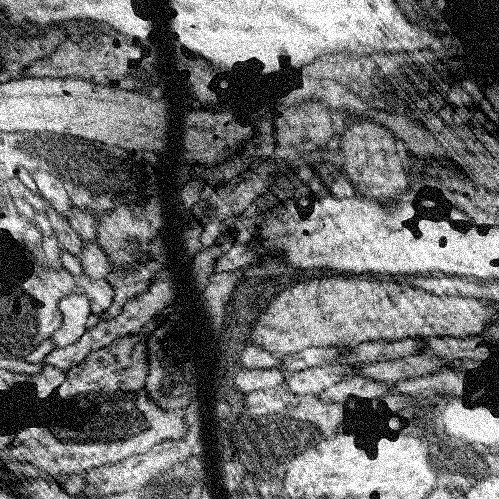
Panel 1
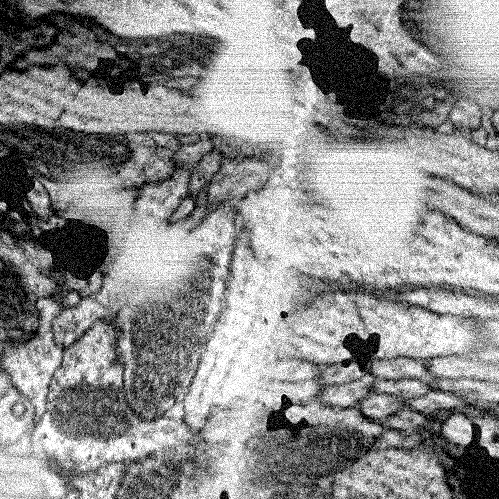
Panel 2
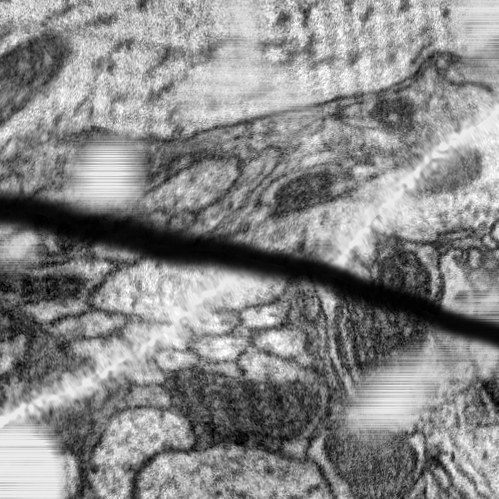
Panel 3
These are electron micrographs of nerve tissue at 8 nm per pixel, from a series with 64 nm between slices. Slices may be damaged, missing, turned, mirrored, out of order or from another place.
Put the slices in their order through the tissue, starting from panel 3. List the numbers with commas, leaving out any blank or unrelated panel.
3, 2, 1

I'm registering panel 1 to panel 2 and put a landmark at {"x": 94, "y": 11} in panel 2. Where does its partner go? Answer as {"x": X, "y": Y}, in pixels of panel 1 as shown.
{"x": 99, "y": 19}

